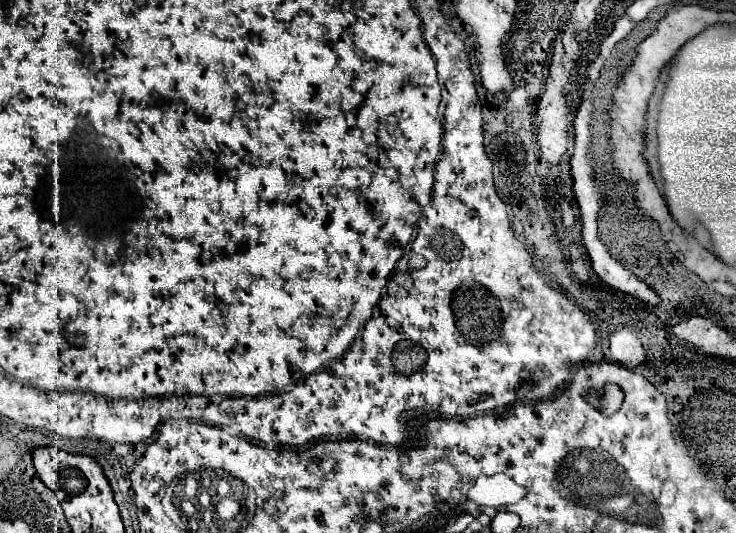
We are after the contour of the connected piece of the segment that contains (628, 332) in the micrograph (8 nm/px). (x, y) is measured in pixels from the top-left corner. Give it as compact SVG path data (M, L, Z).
M622 327L610 335L610 353L616 363L632 369L644 361L644 347L632 327Z

